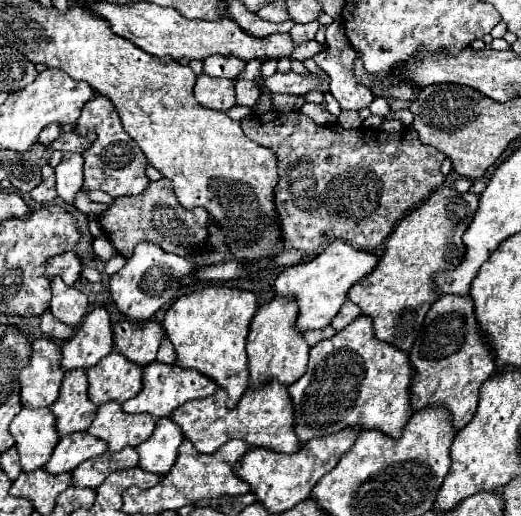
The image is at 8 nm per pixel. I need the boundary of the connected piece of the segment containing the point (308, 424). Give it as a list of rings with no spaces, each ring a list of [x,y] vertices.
[[[358,316],[344,330],[336,332],[336,336],[310,348],[306,374],[288,388],[298,442],[306,444],[312,438],[330,436],[342,428],[380,430],[396,440],[412,416],[410,384],[412,366],[408,356],[376,340],[372,334],[372,320],[368,316]]]

